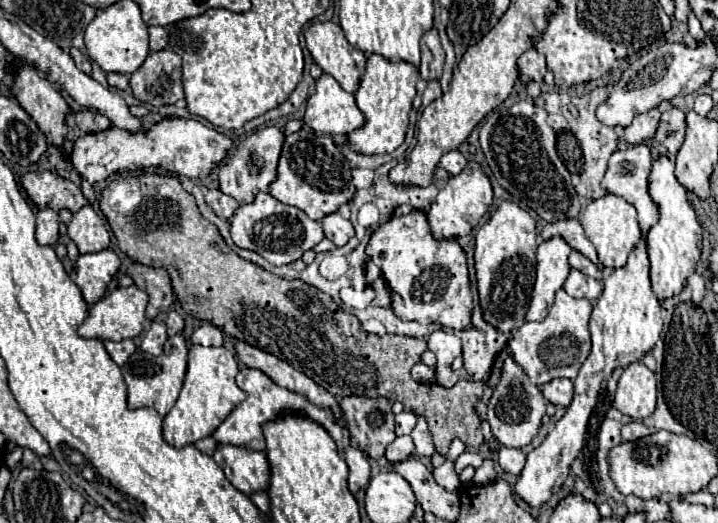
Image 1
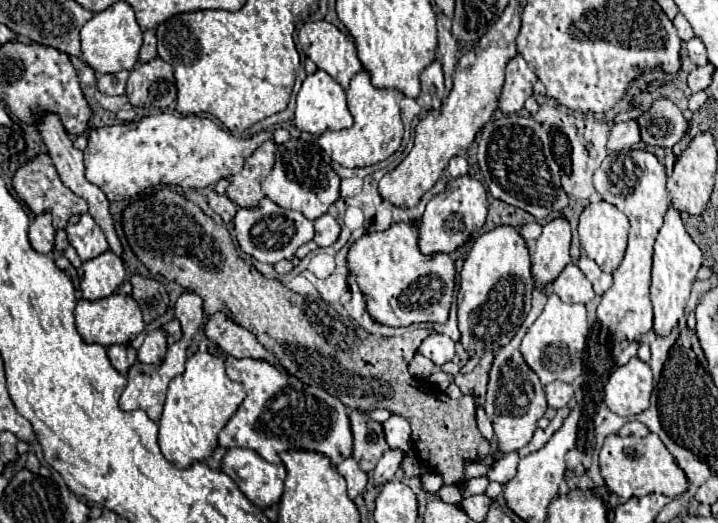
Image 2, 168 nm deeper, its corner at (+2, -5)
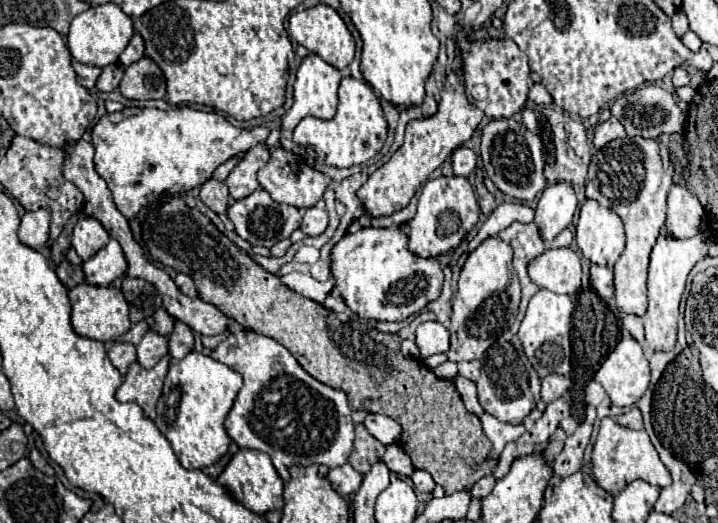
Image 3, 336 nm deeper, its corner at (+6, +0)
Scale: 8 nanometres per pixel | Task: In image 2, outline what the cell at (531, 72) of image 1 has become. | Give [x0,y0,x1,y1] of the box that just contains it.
[499,55,537,113]

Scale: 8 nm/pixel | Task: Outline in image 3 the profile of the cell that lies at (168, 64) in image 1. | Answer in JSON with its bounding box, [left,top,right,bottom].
[119,56,165,100]

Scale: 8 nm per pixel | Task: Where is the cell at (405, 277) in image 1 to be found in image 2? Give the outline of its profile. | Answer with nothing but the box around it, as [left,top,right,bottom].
[347,223,455,327]

